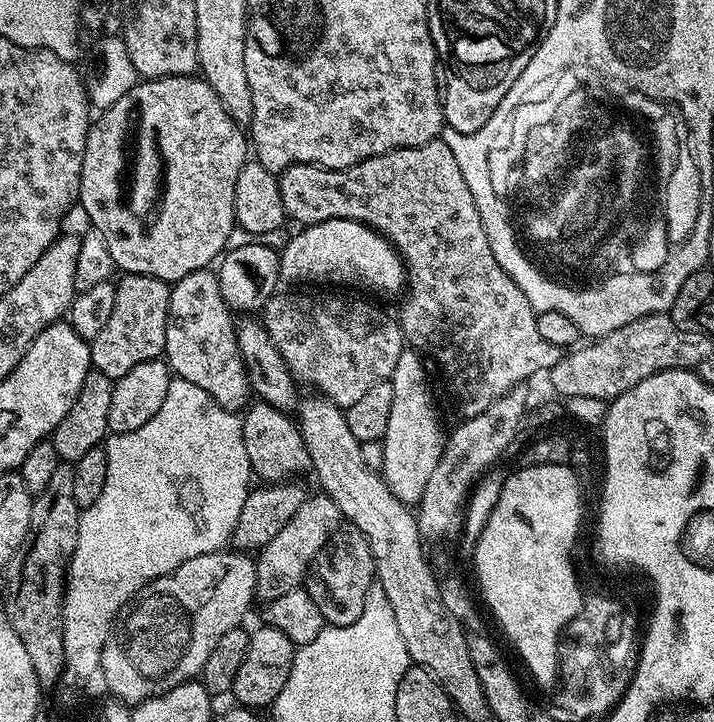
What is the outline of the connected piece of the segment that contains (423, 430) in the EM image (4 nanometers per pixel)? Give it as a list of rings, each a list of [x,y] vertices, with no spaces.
[[[406,350],[398,358],[398,366],[394,366],[390,377],[394,402],[390,402],[390,419],[386,422],[386,434],[382,441],[384,480],[393,494],[409,506],[422,498],[422,490],[426,490],[426,482],[430,482],[430,474],[434,474],[438,458],[442,458],[446,439],[446,428],[440,425],[440,412],[436,409],[436,400],[432,397],[428,372],[423,362],[421,353],[415,350]]]

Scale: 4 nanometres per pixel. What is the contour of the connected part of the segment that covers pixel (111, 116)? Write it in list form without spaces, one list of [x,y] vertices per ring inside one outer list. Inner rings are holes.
[[[163,76],[157,80],[141,79],[129,92],[118,98],[108,109],[101,111],[89,127],[86,138],[86,150],[82,158],[82,174],[80,175],[79,207],[84,207],[88,220],[95,231],[106,238],[106,246],[110,246],[110,255],[114,257],[117,269],[121,273],[133,276],[142,274],[150,278],[175,282],[186,278],[186,274],[194,274],[194,270],[202,270],[215,265],[222,253],[229,247],[232,232],[236,228],[234,214],[234,186],[238,186],[238,174],[242,174],[242,166],[250,159],[250,140],[245,129],[226,114],[226,106],[214,94],[214,90],[203,78],[190,76]]]

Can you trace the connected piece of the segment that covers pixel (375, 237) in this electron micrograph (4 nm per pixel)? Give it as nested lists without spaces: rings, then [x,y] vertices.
[[[327,220],[301,227],[288,240],[285,248],[279,249],[280,278],[288,286],[336,286],[332,284],[356,284],[372,292],[396,292],[405,287],[406,273],[400,253],[387,238],[359,220]]]

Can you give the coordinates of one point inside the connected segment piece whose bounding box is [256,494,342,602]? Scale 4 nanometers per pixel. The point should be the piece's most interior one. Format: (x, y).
(282, 565)

